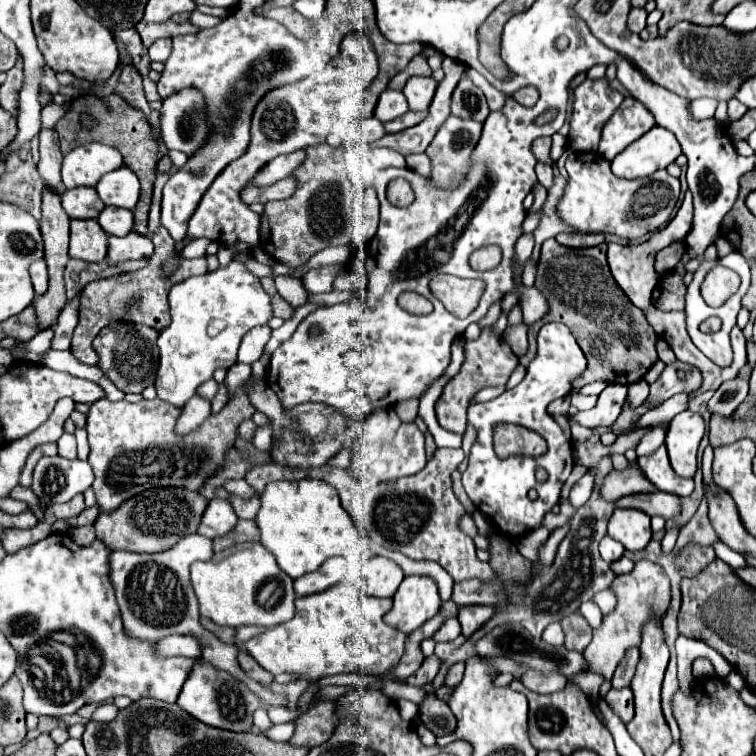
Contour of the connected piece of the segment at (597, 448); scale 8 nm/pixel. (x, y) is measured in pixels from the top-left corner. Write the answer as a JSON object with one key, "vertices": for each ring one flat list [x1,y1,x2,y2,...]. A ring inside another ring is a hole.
{"vertices":[[592,435,586,443,574,443,575,463,586,465,586,467,594,467,604,455,608,455,608,449,604,445,600,445,600,435]]}

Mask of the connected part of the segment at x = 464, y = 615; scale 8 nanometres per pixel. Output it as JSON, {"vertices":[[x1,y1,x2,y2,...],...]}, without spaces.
{"vertices":[[466,605,458,613,458,621,462,625,462,635,470,637,476,633,486,621,490,621,494,615,494,609,488,605]]}

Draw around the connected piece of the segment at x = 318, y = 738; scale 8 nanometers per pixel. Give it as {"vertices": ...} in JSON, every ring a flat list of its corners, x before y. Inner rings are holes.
{"vertices":[[322,701,312,707,306,715,296,719,296,733,290,743,316,747,326,743,338,725,336,717,336,701]]}

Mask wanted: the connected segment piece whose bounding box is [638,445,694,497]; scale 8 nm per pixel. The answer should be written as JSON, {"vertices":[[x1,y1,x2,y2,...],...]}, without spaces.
{"vertices":[[660,445,654,453,644,455,642,459,638,459,638,463,646,473,648,481,652,481,654,487,658,487,660,491,674,493,680,497,688,497,692,493,694,481,674,475,674,469,670,467,670,461,666,457,666,445]]}

